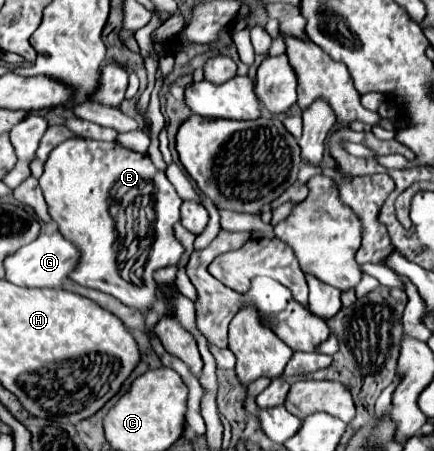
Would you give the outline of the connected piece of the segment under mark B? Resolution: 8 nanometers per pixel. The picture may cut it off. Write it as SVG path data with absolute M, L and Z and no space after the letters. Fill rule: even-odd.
M74 137L66 143L60 143L50 153L48 161L44 163L40 187L48 203L52 221L58 225L58 231L66 239L70 239L80 251L78 263L70 273L70 279L82 287L108 293L138 311L152 309L158 303L152 273L158 267L176 265L182 255L182 245L172 233L174 223L180 219L182 199L178 197L168 177L152 165L150 157L130 151L116 141L106 143Z

